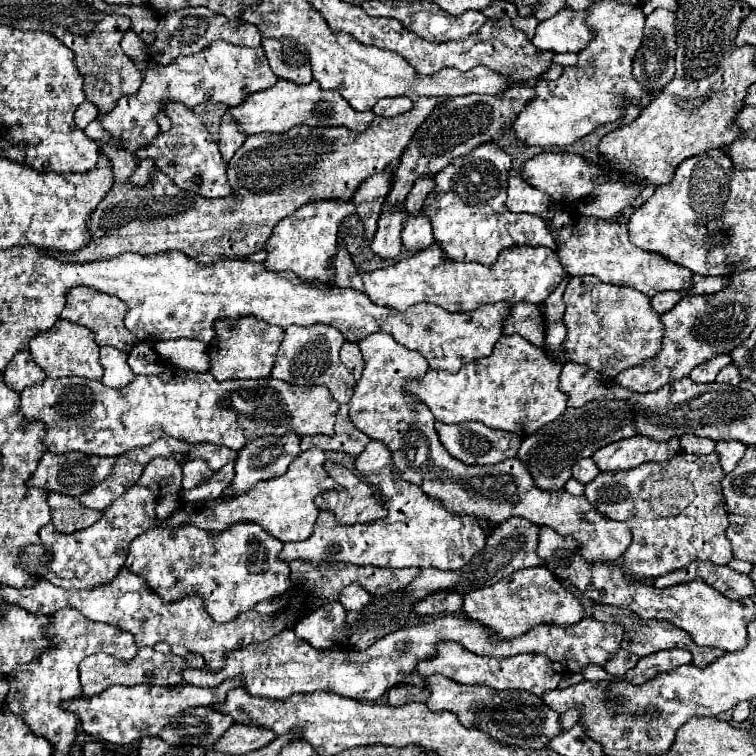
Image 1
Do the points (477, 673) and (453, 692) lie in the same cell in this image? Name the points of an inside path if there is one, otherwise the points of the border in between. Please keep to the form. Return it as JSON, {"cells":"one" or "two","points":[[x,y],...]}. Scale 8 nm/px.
{"cells":"two","points":[[424,679],[428,678],[428,676],[439,674],[460,684],[487,686],[499,691],[525,690],[527,693],[540,697]]}

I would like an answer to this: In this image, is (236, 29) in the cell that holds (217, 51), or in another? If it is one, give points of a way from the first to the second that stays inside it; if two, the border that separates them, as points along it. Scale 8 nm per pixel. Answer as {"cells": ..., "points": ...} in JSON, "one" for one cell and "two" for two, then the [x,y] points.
{"cells":"two","points":[[165,66],[170,65],[179,57],[197,54],[204,50],[207,45],[218,40],[225,40],[230,44],[238,46],[261,47]]}

